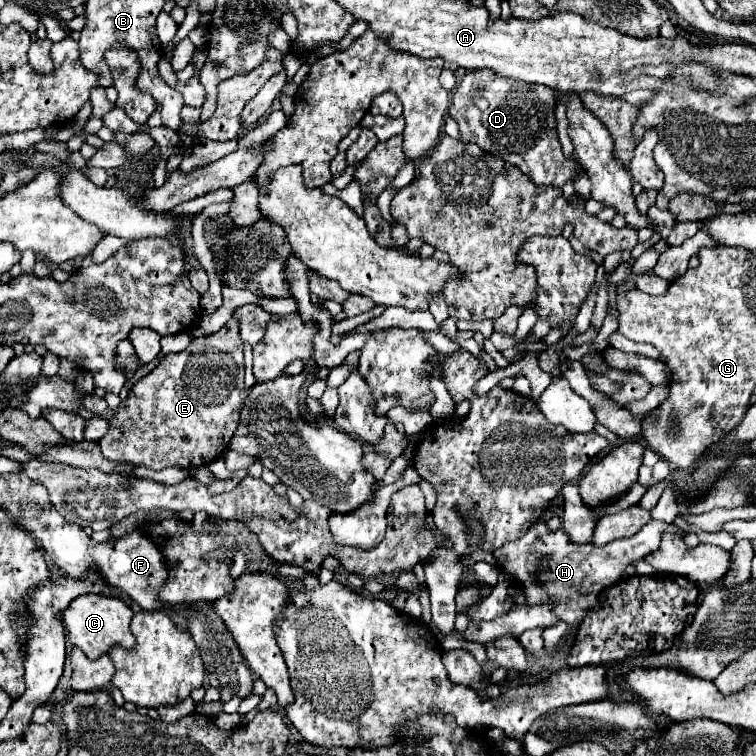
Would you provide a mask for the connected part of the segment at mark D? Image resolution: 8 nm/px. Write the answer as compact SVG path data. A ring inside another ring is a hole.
M472 69L454 91L448 113L458 123L464 143L476 143L486 153L518 167L536 185L562 187L576 179L580 171L576 161L566 157L560 147L554 117L556 101L558 93L550 87L504 79L490 69Z

